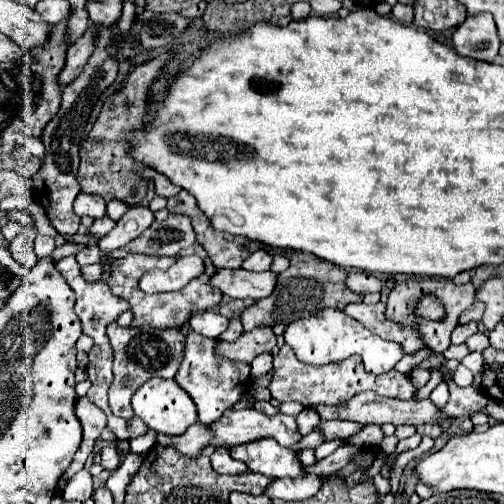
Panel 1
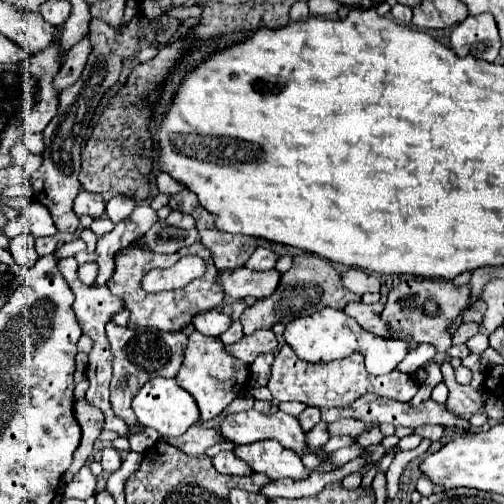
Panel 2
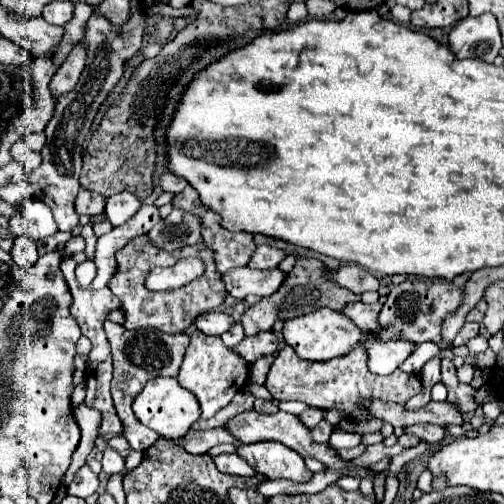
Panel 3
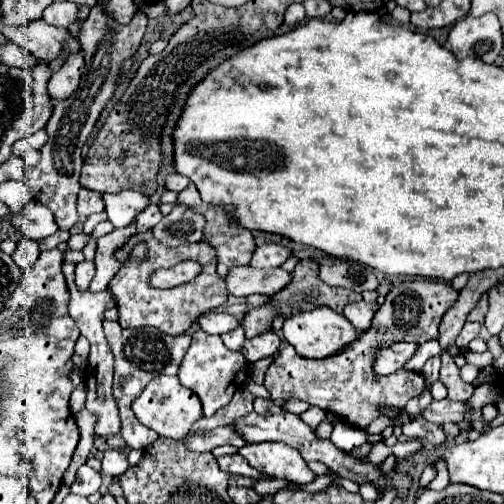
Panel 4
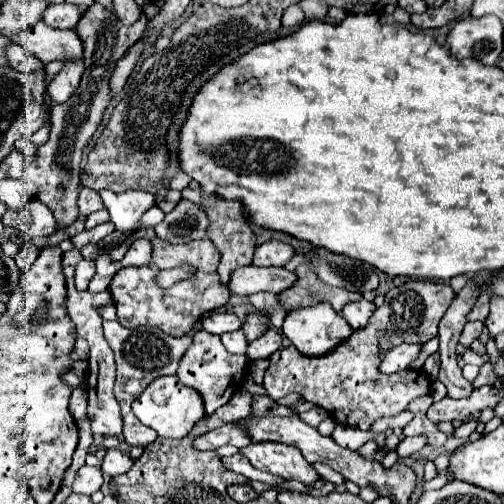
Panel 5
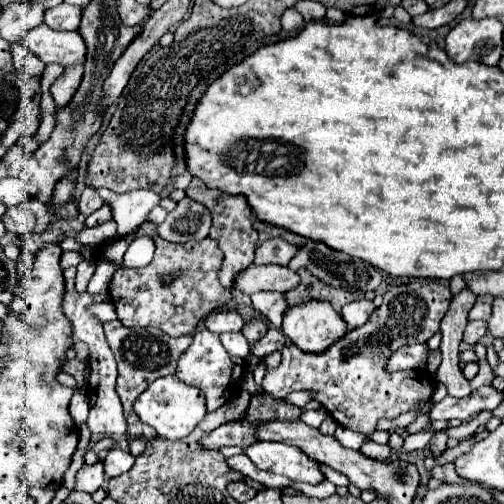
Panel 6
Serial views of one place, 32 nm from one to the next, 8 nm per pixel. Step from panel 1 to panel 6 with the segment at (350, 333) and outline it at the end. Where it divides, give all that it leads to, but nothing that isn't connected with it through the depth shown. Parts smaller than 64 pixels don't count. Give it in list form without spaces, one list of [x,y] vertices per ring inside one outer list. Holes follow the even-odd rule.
[[[308,300],[290,306],[282,332],[304,352],[322,352],[346,334],[346,322],[326,300]],[[414,344],[404,346],[388,360],[388,370],[426,370],[428,368],[428,346],[426,344]]]

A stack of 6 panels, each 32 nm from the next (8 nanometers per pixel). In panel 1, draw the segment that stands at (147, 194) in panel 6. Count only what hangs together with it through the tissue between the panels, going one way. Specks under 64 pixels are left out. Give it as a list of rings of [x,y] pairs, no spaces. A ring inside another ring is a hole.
[[[110,200],[110,202],[107,203],[106,216],[112,218],[114,222],[118,222],[128,210],[130,210],[130,204],[126,204],[126,202],[122,202],[122,200]]]

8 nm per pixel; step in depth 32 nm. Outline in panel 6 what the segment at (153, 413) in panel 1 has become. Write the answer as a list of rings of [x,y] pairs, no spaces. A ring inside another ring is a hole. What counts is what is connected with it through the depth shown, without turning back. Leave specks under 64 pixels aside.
[[[166,376],[152,382],[142,392],[142,396],[134,402],[134,412],[140,416],[140,420],[144,420],[144,424],[150,424],[158,432],[158,436],[168,438],[168,440],[186,438],[208,414],[206,404],[204,404],[204,392],[184,384],[176,376]]]

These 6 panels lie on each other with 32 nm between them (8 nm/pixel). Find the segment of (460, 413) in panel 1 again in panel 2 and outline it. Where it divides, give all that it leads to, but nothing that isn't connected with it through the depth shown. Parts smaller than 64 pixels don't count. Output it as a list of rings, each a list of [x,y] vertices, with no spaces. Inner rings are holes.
[[[450,360],[442,362],[442,376],[444,376],[444,384],[450,390],[448,396],[448,410],[452,410],[456,416],[470,416],[478,410],[482,410],[484,406],[484,396],[480,396],[478,390],[474,390],[472,386],[462,386],[456,382],[454,378],[454,368],[450,364]]]

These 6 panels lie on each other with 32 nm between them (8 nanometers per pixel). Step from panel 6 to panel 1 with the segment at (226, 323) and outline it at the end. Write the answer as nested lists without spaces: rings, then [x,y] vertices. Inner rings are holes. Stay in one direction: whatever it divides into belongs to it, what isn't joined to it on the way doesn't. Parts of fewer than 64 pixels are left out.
[[[206,310],[206,312],[200,312],[200,314],[194,314],[190,318],[190,328],[202,336],[208,336],[208,338],[218,338],[230,324],[230,318],[222,316],[220,312],[216,310]]]

